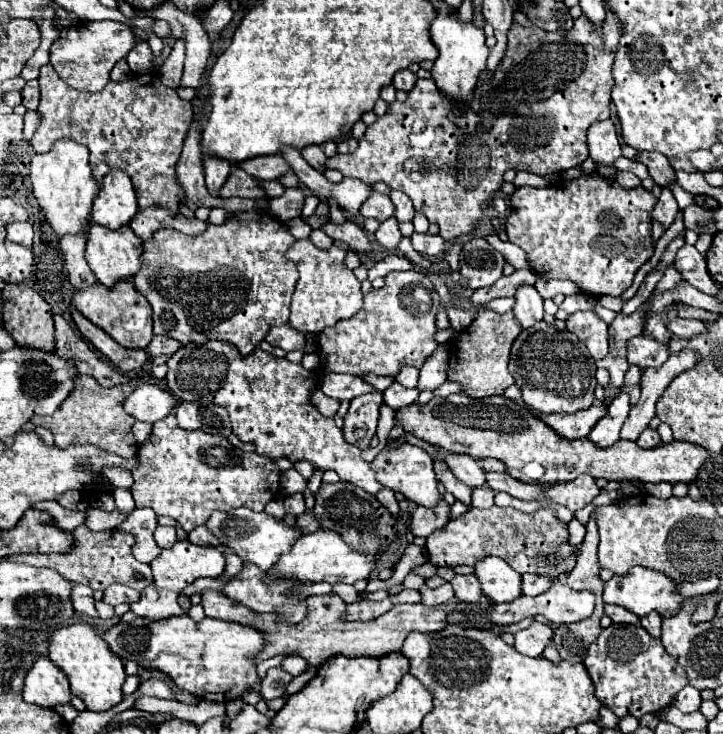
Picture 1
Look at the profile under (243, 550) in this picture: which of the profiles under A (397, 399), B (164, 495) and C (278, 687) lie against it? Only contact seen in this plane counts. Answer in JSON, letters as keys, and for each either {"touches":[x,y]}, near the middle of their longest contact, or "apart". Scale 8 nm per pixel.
{"A":"apart","B":{"touches":[233,509]},"C":"apart"}

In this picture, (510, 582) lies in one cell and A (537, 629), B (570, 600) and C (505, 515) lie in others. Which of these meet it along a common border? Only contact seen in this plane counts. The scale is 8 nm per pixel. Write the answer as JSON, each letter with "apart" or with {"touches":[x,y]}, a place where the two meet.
{"A":"apart","B":{"touches":[509,601]},"C":{"touches":[501,559]}}

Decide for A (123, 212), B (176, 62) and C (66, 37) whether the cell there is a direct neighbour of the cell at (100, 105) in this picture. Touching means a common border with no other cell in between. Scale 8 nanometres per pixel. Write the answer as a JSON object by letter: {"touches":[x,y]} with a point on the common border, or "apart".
{"A":{"touches":[129,179]},"B":{"touches":[162,81]},"C":{"touches":[74,87]}}

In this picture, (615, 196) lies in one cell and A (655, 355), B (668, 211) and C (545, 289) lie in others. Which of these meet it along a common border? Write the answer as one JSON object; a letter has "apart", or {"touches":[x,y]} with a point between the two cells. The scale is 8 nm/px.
{"A":"apart","B":{"touches":[652,209]},"C":{"touches":[562,279]}}

